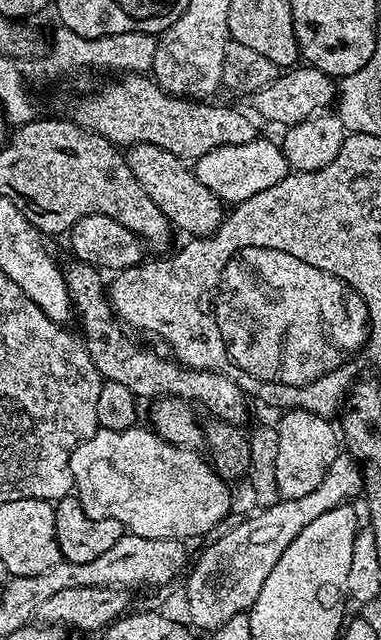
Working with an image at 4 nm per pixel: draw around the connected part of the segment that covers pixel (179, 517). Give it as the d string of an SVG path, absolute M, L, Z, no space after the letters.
M136 425L124 431L96 430L97 433L92 439L87 439L84 443L82 440L76 446L75 450L71 452L69 466L73 480L73 491L81 501L85 513L89 513L89 517L93 517L94 519L116 519L117 521L121 521L123 528L130 532L130 534L140 535L146 539L177 539L188 541L187 539L195 539L198 535L203 535L206 531L213 530L231 511L231 491L227 488L228 480L220 472L216 471L214 466L206 458L203 460L197 452L190 451L190 446L171 443L168 439L162 439L161 436L155 434L154 430L148 429L146 426L144 427L143 425Z

